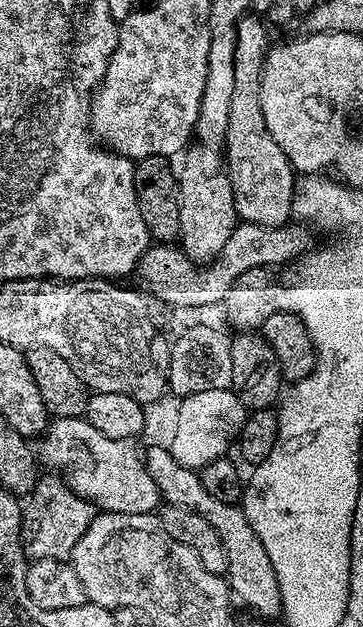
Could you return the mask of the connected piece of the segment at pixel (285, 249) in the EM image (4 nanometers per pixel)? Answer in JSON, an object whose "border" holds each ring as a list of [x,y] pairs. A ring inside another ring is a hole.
{"border":[[[244,221],[238,222],[227,245],[223,245],[221,252],[210,263],[204,265],[192,263],[180,246],[151,245],[141,254],[135,275],[136,278],[141,278],[142,285],[140,286],[152,298],[167,301],[174,309],[209,307],[212,303],[220,304],[224,300],[227,289],[231,289],[231,285],[235,285],[235,281],[243,277],[247,269],[256,267],[273,269],[276,268],[276,263],[289,265],[310,250],[310,228],[305,225],[293,226],[264,227]]]}

